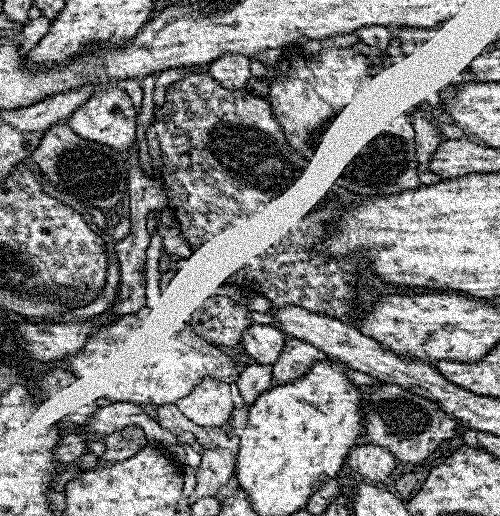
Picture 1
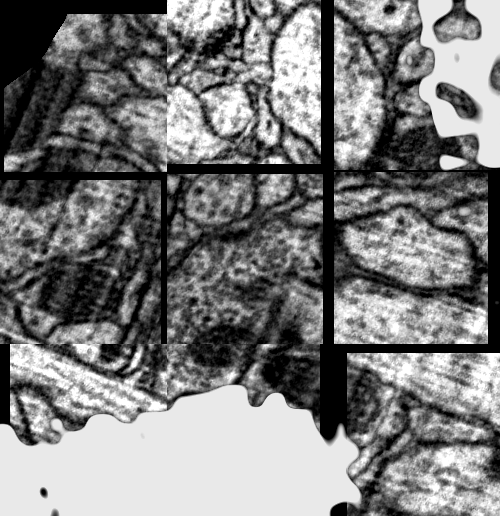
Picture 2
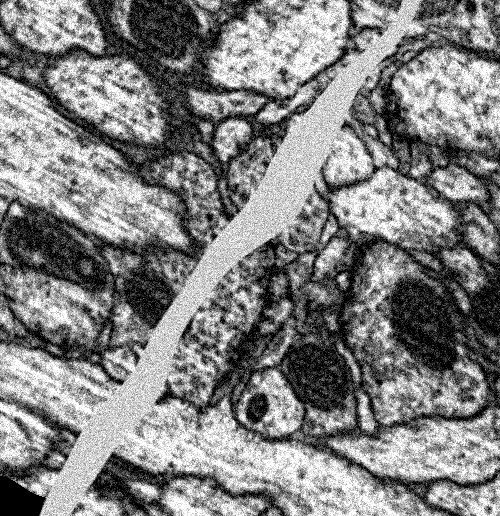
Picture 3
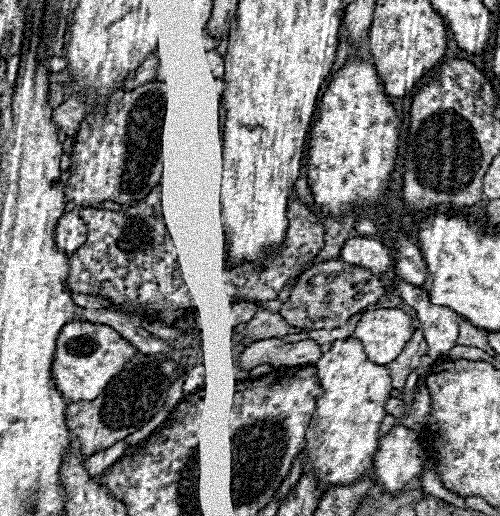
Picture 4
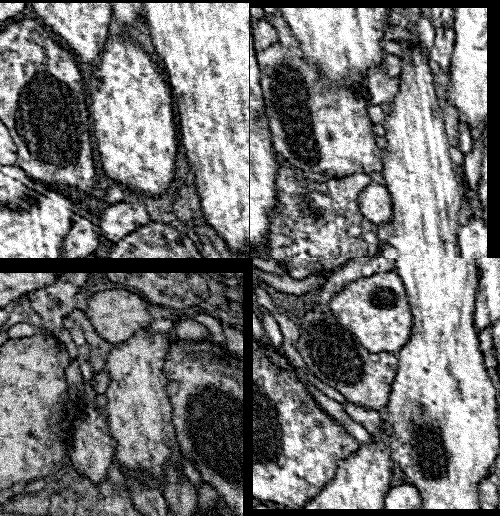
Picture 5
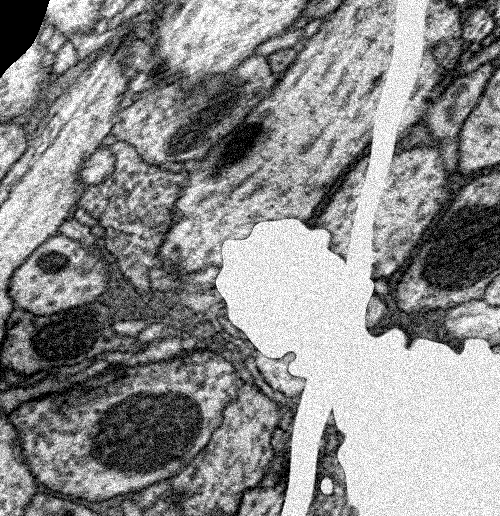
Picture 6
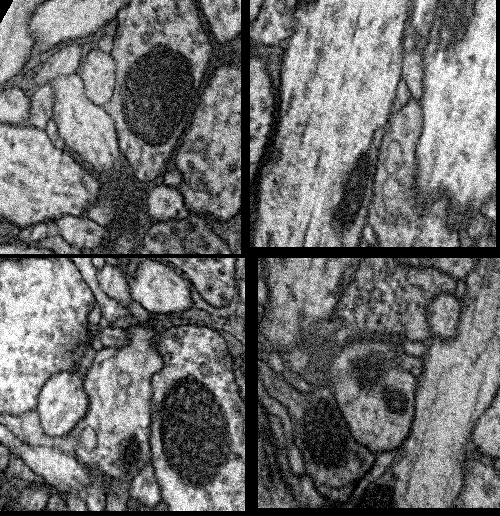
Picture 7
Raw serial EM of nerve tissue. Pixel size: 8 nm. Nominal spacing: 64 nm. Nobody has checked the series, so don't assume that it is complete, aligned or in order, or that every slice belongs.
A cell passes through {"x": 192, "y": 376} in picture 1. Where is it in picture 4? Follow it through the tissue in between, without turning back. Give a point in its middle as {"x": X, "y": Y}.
{"x": 341, "y": 436}

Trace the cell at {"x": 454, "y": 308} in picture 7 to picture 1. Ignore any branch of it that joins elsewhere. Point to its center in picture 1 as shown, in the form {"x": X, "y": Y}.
{"x": 231, "y": 71}

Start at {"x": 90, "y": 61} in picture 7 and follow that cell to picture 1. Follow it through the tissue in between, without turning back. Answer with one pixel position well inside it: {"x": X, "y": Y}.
{"x": 373, "y": 463}

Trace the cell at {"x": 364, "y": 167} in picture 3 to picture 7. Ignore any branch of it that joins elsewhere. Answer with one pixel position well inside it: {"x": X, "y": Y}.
{"x": 155, "y": 287}

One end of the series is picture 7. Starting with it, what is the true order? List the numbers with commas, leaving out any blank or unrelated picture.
7, 6, 5, 4, 3, 2, 1

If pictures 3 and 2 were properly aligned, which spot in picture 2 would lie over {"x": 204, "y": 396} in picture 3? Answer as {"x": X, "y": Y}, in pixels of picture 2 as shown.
{"x": 160, "y": 382}

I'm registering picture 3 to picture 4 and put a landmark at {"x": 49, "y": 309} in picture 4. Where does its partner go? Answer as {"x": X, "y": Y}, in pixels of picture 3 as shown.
{"x": 218, "y": 428}

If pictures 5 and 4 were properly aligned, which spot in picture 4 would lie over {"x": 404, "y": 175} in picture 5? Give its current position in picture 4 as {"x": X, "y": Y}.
{"x": 42, "y": 208}

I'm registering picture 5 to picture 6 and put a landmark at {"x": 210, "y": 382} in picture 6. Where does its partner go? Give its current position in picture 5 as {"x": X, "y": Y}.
{"x": 188, "y": 360}

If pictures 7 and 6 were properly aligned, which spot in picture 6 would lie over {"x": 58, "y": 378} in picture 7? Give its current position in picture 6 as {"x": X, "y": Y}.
{"x": 278, "y": 502}

